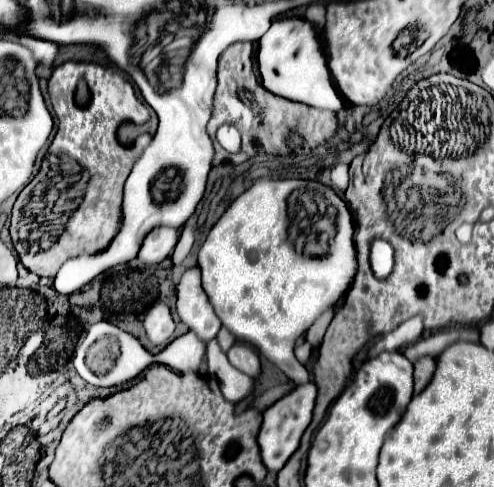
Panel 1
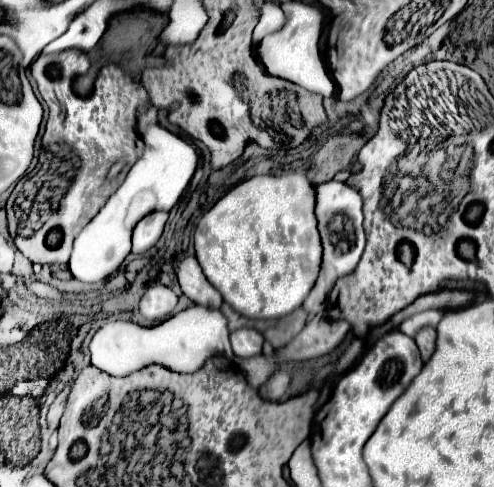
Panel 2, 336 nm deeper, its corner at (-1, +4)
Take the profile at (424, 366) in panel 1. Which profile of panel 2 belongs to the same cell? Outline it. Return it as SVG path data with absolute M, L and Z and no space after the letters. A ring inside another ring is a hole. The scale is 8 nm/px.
M423 328L417 336L415 336L415 342L421 350L421 360L427 362L431 358L431 354L435 352L435 340L437 340L437 332L435 328Z

